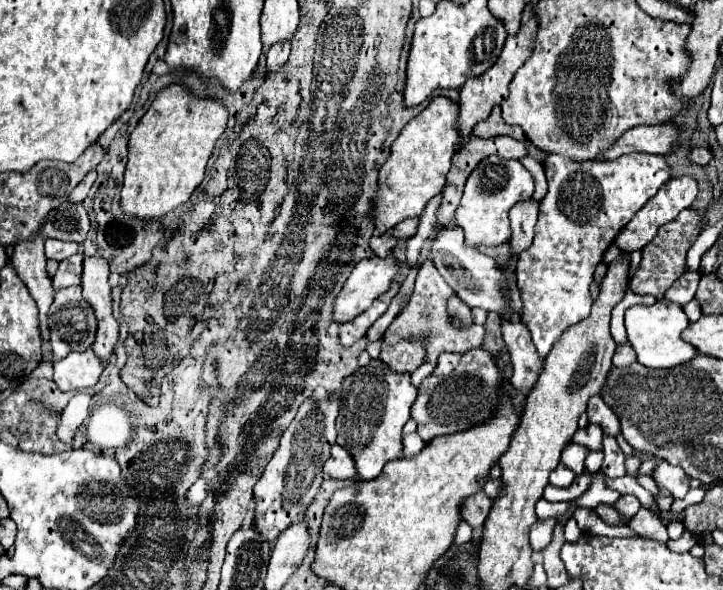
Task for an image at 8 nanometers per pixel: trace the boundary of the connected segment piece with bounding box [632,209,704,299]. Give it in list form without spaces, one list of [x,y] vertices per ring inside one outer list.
[[[684,209],[674,221],[662,225],[656,233],[656,237],[642,249],[642,261],[640,267],[632,279],[632,289],[640,295],[654,295],[656,299],[664,299],[664,293],[672,287],[672,283],[682,275],[684,271],[684,257],[686,251],[696,241],[704,221],[700,215],[692,209]]]

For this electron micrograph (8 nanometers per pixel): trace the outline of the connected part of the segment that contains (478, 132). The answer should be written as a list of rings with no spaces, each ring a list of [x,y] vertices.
[[[498,105],[492,109],[492,113],[490,113],[488,119],[476,123],[474,135],[476,135],[476,137],[508,135],[508,137],[518,139],[518,141],[524,141],[524,139],[526,139],[526,137],[524,137],[524,131],[522,131],[520,127],[516,127],[516,125],[506,125],[506,123],[502,121],[502,117],[500,117],[500,107],[498,107]]]

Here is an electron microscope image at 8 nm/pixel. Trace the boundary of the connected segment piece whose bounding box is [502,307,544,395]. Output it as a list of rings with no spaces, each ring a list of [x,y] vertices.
[[[510,307],[508,313],[502,315],[502,337],[512,361],[510,383],[514,389],[528,395],[544,369],[544,359],[540,359],[528,329],[524,329],[524,323],[520,321],[520,315]]]

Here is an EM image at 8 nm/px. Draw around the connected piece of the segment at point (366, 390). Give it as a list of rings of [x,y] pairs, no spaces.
[[[372,359],[366,367],[348,375],[340,391],[340,415],[336,419],[338,445],[342,445],[354,459],[360,479],[374,479],[390,459],[402,457],[402,427],[410,419],[410,407],[418,397],[418,387],[412,385],[410,373],[392,371],[382,359]]]

